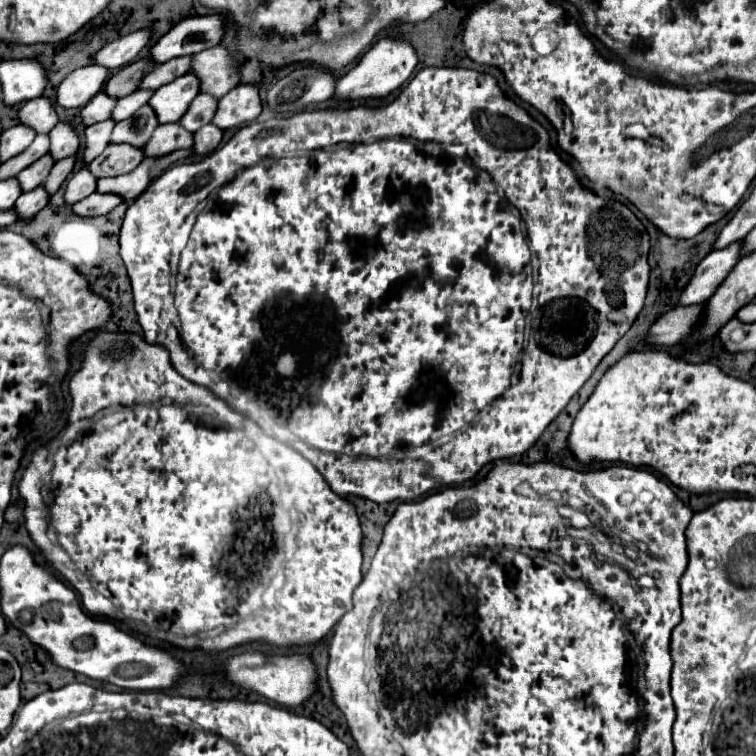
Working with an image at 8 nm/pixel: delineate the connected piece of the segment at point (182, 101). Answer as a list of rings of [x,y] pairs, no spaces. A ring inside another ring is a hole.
[[[187,73],[155,91],[149,105],[157,113],[159,123],[175,123],[179,121],[191,101],[201,93],[201,83],[195,75]]]

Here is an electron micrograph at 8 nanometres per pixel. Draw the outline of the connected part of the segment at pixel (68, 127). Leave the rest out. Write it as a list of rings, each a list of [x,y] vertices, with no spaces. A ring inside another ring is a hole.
[[[61,121],[49,131],[49,135],[51,135],[51,151],[49,153],[55,159],[75,155],[79,151],[79,147],[81,147],[81,139],[79,139],[79,133],[77,133],[73,123]]]

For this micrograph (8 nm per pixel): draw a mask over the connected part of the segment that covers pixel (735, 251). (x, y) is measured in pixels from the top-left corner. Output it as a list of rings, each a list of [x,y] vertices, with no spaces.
[[[743,239],[727,245],[725,249],[711,251],[695,269],[693,279],[685,287],[679,305],[691,305],[691,303],[705,303],[709,295],[715,293],[715,289],[727,279],[727,275],[735,269],[735,265],[741,261],[743,255]]]

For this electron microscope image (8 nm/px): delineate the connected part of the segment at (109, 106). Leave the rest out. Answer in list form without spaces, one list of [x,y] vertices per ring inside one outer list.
[[[99,93],[95,95],[81,111],[81,117],[83,117],[83,123],[85,125],[93,125],[93,123],[99,123],[99,121],[105,121],[111,117],[113,109],[115,109],[115,103],[119,99],[117,97],[109,97],[107,93]]]

